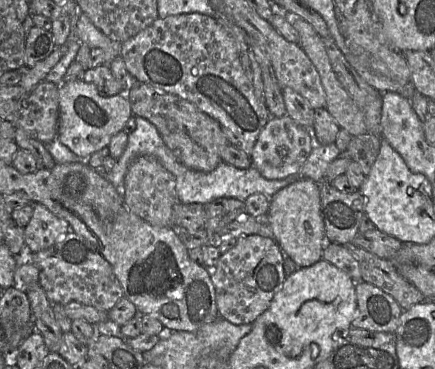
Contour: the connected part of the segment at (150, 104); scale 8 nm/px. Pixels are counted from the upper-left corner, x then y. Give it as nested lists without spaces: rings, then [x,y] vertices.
[[[138,83],[129,89],[127,98],[133,116],[150,121],[167,147],[184,166],[196,171],[211,172],[222,162],[220,150],[228,143],[227,137],[220,124],[193,103],[146,83]]]

